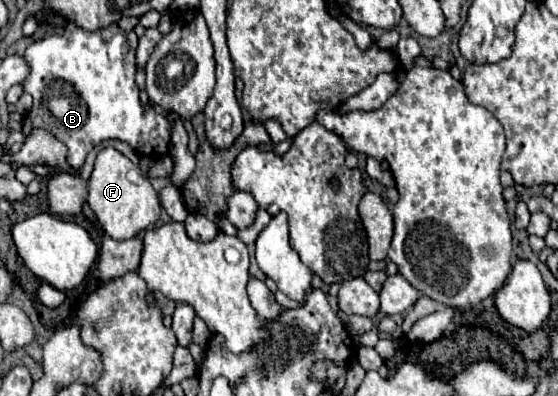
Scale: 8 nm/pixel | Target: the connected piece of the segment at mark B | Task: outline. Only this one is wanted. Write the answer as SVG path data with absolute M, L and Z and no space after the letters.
M68 23L64 35L50 35L32 43L24 53L30 73L22 87L34 97L34 105L24 119L22 131L30 133L42 127L54 133L66 143L66 163L76 171L84 165L86 155L108 139L128 143L142 157L166 157L172 127L164 115L140 103L140 91L134 83L136 45L136 33L126 33L116 23L94 33Z

